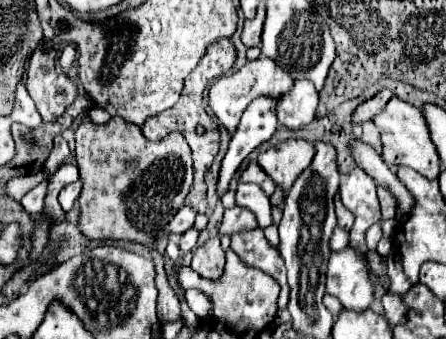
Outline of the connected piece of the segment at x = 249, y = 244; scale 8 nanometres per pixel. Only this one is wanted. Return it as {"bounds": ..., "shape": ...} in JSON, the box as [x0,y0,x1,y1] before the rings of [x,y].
{"bounds":[232,227,290,311],"shape":[[[258,227],[254,231],[244,231],[244,233],[234,235],[232,237],[232,249],[248,267],[256,267],[256,269],[272,275],[280,283],[282,289],[280,289],[280,297],[278,297],[278,309],[284,311],[288,305],[288,295],[290,295],[284,259],[268,243],[262,229]]]}

